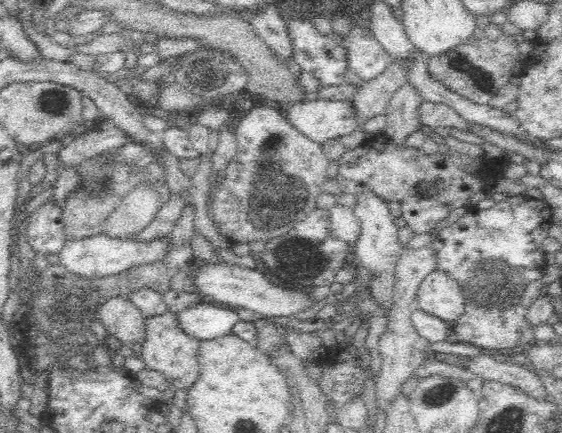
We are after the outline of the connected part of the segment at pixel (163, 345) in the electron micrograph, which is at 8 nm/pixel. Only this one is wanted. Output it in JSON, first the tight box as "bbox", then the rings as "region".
{"bbox":[141,310,201,392],"region":[[[170,310],[166,312],[166,314],[145,319],[145,323],[146,338],[145,341],[141,344],[141,360],[145,362],[144,368],[160,372],[160,374],[162,374],[164,377],[164,387],[171,386],[172,390],[184,390],[187,392],[187,390],[195,383],[195,380],[199,375],[197,354],[201,340],[184,334],[176,322],[176,313],[171,312]]]}

